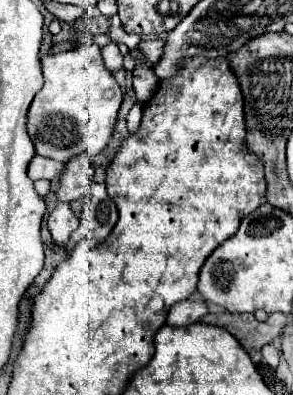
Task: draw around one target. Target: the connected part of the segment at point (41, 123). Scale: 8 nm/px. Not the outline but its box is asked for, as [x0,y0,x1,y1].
[27,43,123,163]

